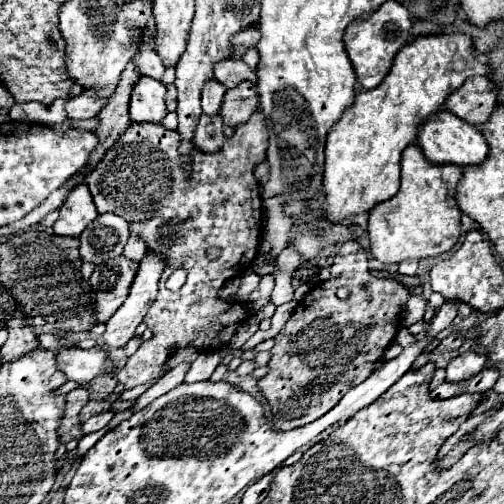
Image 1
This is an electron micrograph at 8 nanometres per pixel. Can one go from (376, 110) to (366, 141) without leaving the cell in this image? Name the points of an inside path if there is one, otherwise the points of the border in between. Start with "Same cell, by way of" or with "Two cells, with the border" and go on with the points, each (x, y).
Same cell, by way of (373, 126)

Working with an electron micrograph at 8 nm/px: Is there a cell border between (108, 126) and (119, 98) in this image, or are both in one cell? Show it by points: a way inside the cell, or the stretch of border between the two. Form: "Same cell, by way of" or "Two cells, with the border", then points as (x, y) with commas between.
Same cell, by way of (108, 112)

